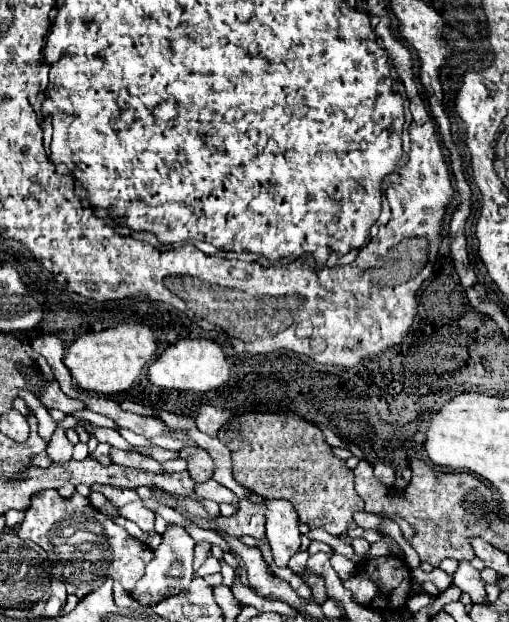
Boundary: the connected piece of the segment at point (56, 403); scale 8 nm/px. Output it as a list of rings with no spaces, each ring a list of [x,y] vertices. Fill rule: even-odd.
[[[45,382],[45,392],[41,394],[41,402],[47,408],[57,408],[57,410],[61,410],[65,414],[85,410],[85,404],[81,400],[75,400],[75,398],[69,398],[67,394],[63,394],[57,382]]]

